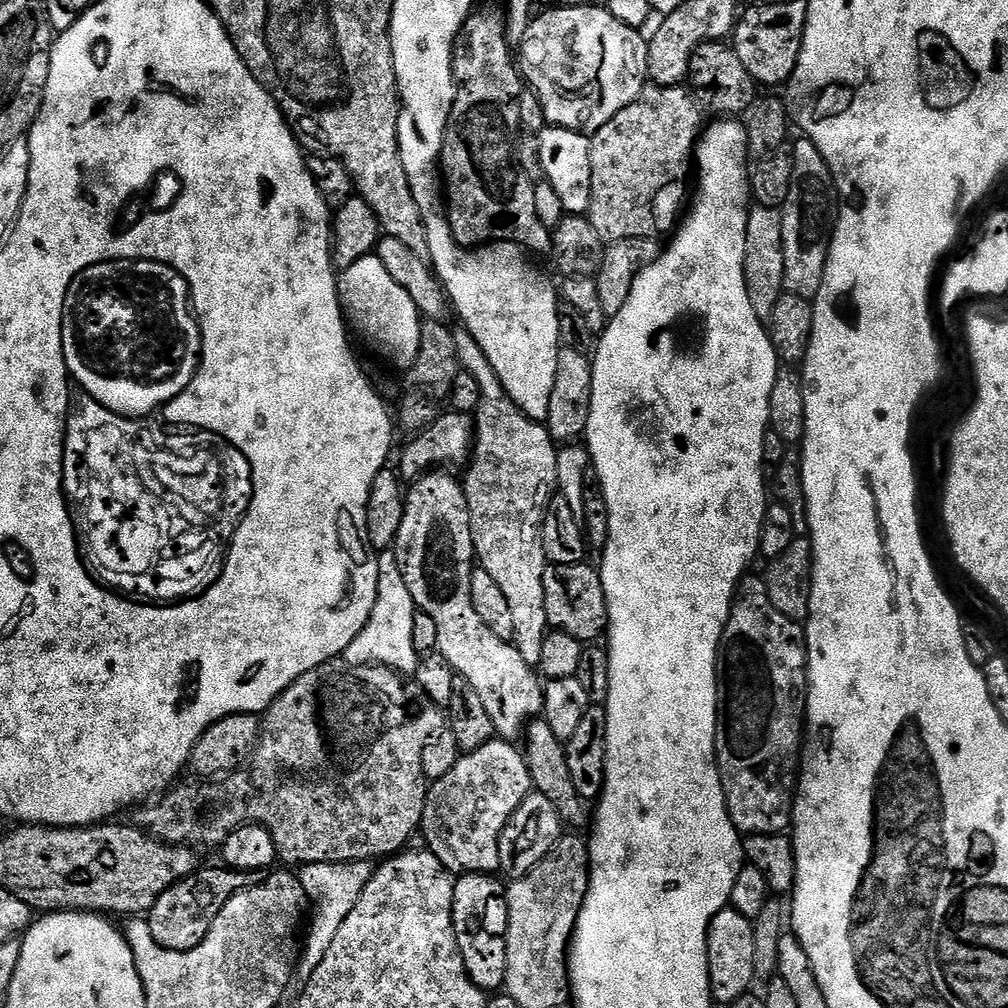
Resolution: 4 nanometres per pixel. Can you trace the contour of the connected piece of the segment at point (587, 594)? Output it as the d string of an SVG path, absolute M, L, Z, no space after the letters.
M591 563L554 564L544 569L542 590L546 590L546 618L557 632L565 632L582 642L596 642L608 631L608 607L602 578Z

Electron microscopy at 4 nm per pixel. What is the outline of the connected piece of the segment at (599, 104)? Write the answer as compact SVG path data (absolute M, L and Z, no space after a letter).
M561 6L561 8L552 8L549 12L542 13L541 16L539 14L533 15L531 22L529 22L526 34L518 45L518 71L523 83L536 93L549 125L557 128L569 128L585 134L595 134L599 128L606 126L606 122L610 122L610 118L614 118L614 114L618 114L618 110L630 106L630 102L634 102L640 96L640 91L646 87L648 80L648 42L640 37L637 29L618 22L618 18L614 18L614 14L610 14L607 7L570 8Z

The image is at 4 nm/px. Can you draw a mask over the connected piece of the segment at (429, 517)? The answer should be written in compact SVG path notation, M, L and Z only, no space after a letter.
M433 470L431 472L425 472L419 480L415 481L407 489L404 497L404 517L402 518L402 526L398 530L398 538L394 545L394 551L397 556L398 566L401 568L402 576L406 580L406 587L410 590L410 595L416 603L417 609L426 614L430 614L430 618L434 618L434 622L438 626L438 642L436 643L436 648L438 649L439 655L444 656L446 662L450 662L450 666L456 671L457 677L464 679L470 686L474 686L474 691L478 694L478 698L482 698L482 706L486 706L486 714L490 714L490 722L494 722L496 736L502 740L516 742L523 737L528 725L543 713L544 686L537 669L533 665L528 664L526 658L522 658L522 654L518 654L515 643L509 642L505 637L494 634L494 630L490 630L490 626L486 626L486 622L482 622L482 618L478 618L478 610L474 610L474 602L470 598L470 578L472 577L472 569L476 560L476 547L472 541L470 510L466 502L463 483L457 477L455 480L448 472L451 471Z

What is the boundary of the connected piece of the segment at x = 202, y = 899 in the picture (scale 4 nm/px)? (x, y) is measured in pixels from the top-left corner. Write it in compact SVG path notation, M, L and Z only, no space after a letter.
M219 866L220 868L197 867L186 878L182 878L154 906L146 913L146 919L150 926L150 934L154 934L154 942L166 950L194 950L206 934L210 934L210 926L214 918L218 918L218 910L226 906L226 902L234 894L238 894L247 888L253 888L263 882L264 872L238 872L235 868Z

